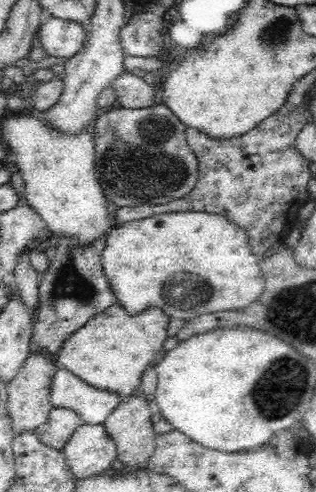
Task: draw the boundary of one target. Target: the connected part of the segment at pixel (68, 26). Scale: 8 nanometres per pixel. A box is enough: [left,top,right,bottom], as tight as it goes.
[39,16,85,58]

